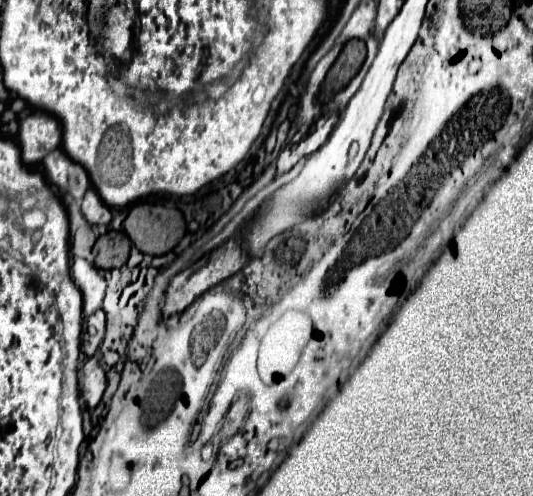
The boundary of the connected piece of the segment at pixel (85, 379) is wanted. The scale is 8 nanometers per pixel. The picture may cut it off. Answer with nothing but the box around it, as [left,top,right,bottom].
[79,360,107,410]

